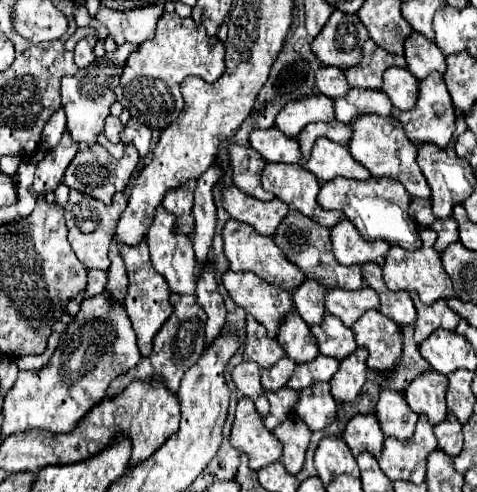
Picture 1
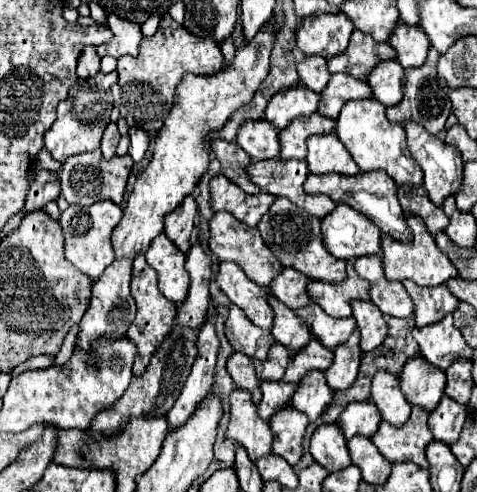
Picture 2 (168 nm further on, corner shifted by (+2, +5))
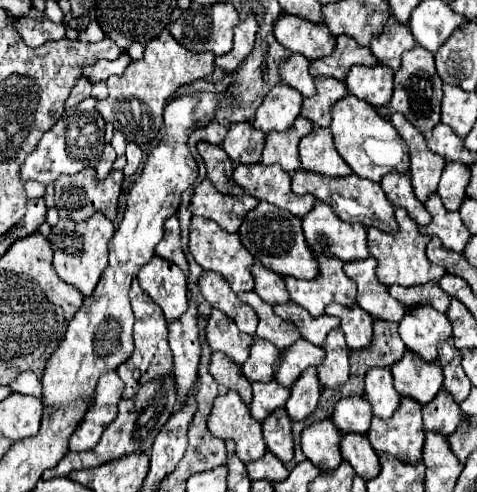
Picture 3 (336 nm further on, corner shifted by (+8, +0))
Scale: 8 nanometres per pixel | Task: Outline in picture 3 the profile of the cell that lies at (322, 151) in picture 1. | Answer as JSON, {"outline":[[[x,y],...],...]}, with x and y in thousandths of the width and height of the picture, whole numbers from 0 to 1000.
{"outline":[[[658,262],[650,274],[633,278],[629,323],[633,343],[675,352],[688,360],[721,360],[738,352],[738,343],[709,315],[692,262]]]}

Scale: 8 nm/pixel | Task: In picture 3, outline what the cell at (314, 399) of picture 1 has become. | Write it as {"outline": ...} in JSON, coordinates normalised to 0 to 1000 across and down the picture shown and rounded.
{"outline":[[[646,746],[608,791],[608,807],[600,815],[600,835],[612,856],[629,856],[646,848],[671,811],[671,774],[662,746]]]}

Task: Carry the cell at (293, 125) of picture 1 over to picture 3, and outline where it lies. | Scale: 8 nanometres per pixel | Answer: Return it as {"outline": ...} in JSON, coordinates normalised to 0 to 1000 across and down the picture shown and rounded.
{"outline":[[[579,173],[537,222],[528,254],[553,270],[595,266],[629,234],[633,193],[604,173]]]}

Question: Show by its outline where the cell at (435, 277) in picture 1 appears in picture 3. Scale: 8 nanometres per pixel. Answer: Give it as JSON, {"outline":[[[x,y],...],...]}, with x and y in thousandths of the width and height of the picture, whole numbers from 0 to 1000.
{"outline":[[[834,421],[830,425],[830,449],[834,449],[834,470],[830,474],[805,474],[788,461],[776,461],[771,465],[771,510],[776,518],[792,530],[788,539],[788,559],[797,567],[797,575],[805,575],[809,583],[818,579],[885,579],[885,575],[897,575],[897,571],[918,571],[935,559],[931,543],[922,539],[910,539],[910,535],[897,535],[889,510],[893,510],[893,498],[897,498],[897,482],[885,478],[876,470],[876,457],[868,445],[855,441],[855,433]]]}

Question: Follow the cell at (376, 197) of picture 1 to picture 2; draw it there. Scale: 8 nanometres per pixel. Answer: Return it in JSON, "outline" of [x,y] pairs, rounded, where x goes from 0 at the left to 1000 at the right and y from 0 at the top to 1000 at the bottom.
{"outline":[[[784,346],[784,350],[755,350],[746,358],[721,358],[721,354],[671,354],[658,358],[650,354],[642,366],[637,386],[646,394],[679,394],[692,398],[704,415],[730,415],[742,427],[751,427],[755,435],[763,435],[767,443],[776,443],[805,476],[818,476],[822,484],[830,484],[834,492],[864,492],[864,472],[851,455],[843,419],[834,411],[830,398],[830,370],[805,350],[805,346]]]}

